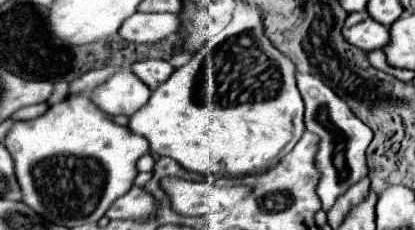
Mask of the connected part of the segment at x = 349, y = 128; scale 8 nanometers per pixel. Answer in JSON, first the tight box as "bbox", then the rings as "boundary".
{"bbox":[297,73,373,213],"boundary":[[[297,73],[297,87],[301,91],[305,103],[305,129],[319,135],[319,151],[317,151],[317,169],[321,171],[321,181],[317,193],[323,203],[323,211],[327,213],[339,195],[343,195],[351,185],[359,183],[369,175],[365,151],[373,139],[373,131],[353,115],[349,105],[341,101],[321,79],[305,73]]]}

